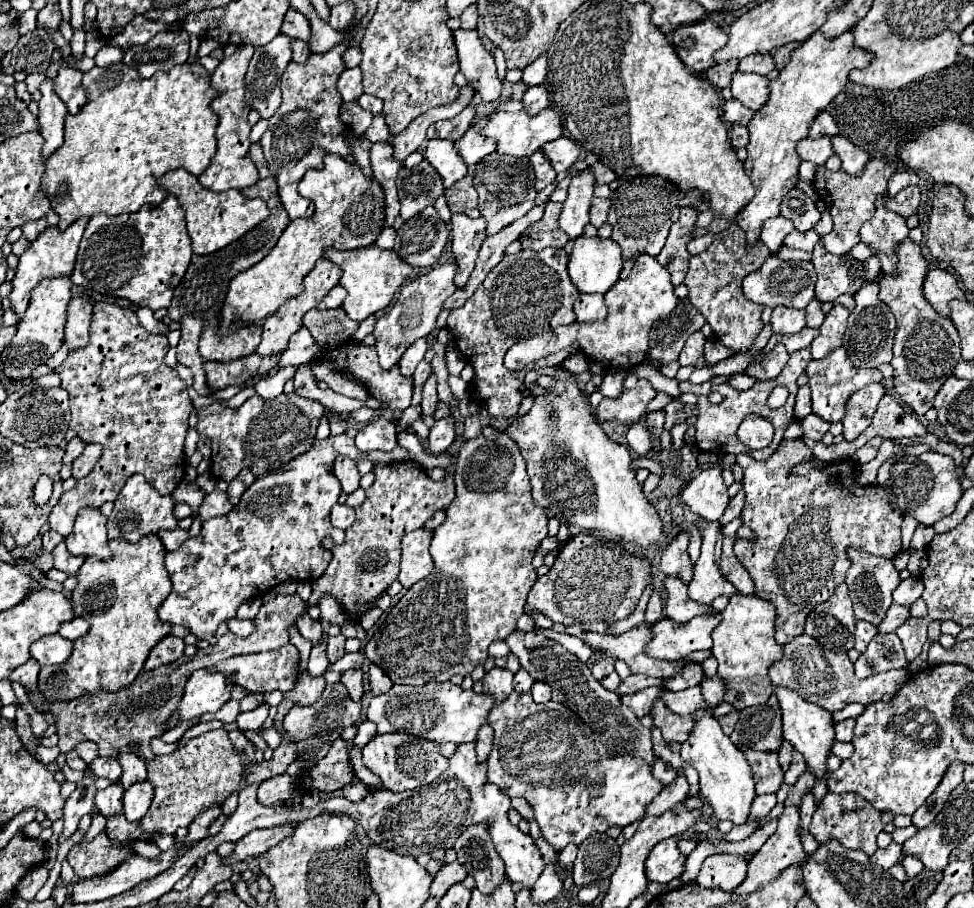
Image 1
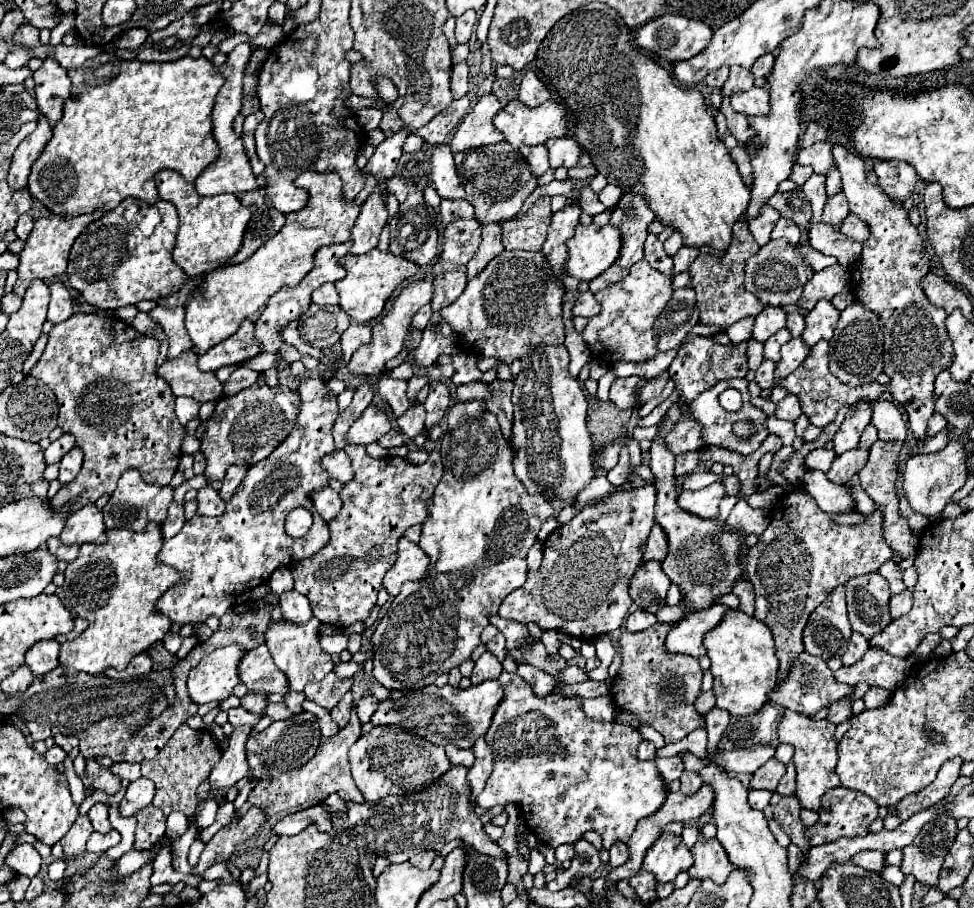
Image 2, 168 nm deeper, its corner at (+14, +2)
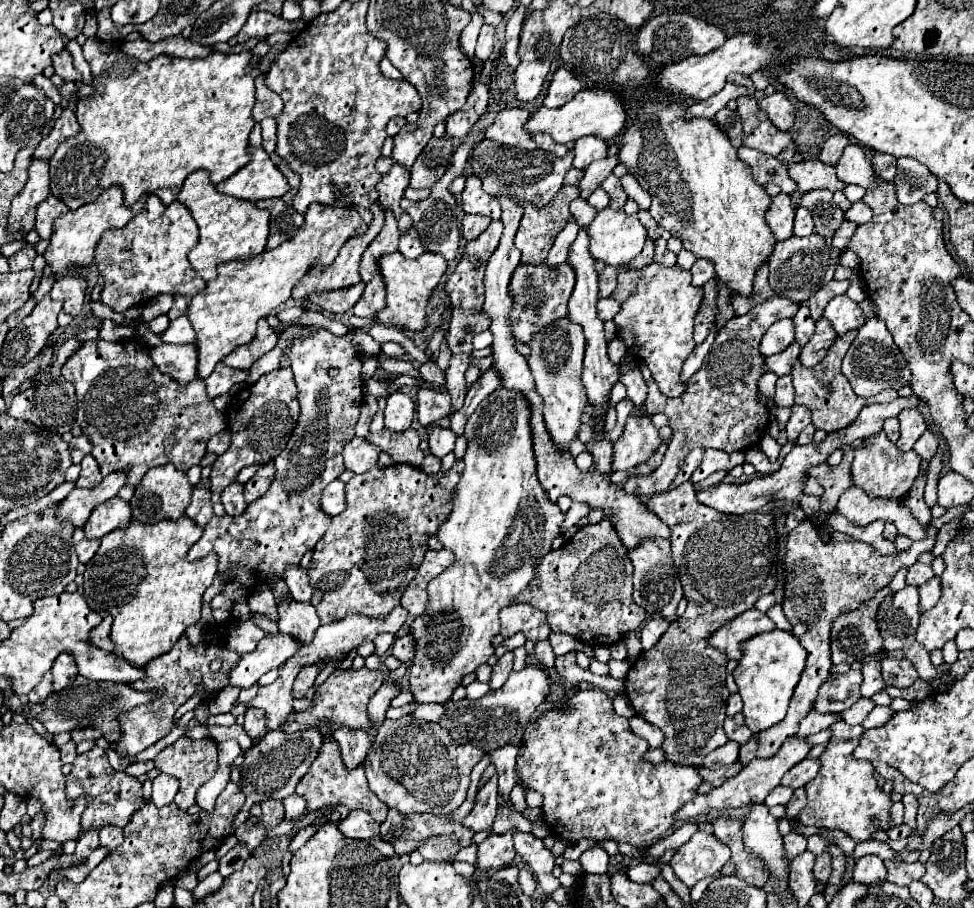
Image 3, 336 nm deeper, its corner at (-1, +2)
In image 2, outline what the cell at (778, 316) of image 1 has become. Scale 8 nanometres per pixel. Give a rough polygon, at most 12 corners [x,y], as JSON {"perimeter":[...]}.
{"perimeter":[[766,306],[754,320],[752,338],[766,342],[786,326],[786,310]]}

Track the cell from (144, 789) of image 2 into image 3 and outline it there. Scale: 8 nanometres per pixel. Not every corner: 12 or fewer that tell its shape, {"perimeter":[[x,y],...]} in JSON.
{"perimeter":[[175,776],[153,780],[151,802],[161,808],[173,802],[179,790]]}

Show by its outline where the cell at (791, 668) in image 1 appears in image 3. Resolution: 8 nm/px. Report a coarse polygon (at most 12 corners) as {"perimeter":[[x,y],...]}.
{"perimeter":[[861,670],[831,676],[817,712],[843,712],[861,698]]}

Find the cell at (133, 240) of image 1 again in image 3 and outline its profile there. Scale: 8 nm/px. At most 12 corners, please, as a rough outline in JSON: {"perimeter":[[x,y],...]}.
{"perimeter":[[151,194],[95,264],[119,314],[207,284],[187,254],[197,224]]}

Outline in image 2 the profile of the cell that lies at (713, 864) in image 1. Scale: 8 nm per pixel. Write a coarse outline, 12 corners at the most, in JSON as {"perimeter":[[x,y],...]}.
{"perimeter":[[716,838],[696,844],[690,878],[722,884],[734,868]]}

